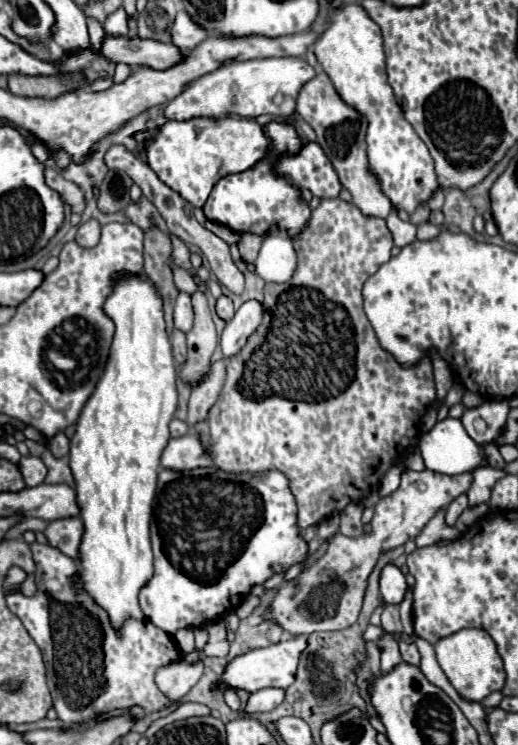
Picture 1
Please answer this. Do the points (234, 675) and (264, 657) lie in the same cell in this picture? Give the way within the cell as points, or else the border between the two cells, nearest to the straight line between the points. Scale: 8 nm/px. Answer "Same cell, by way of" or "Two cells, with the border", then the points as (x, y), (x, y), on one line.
Same cell, by way of (248, 668)

